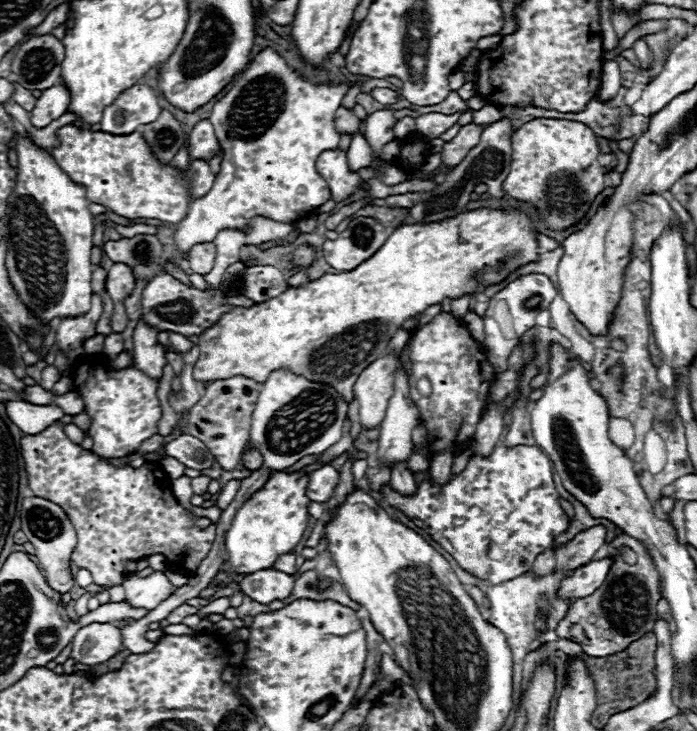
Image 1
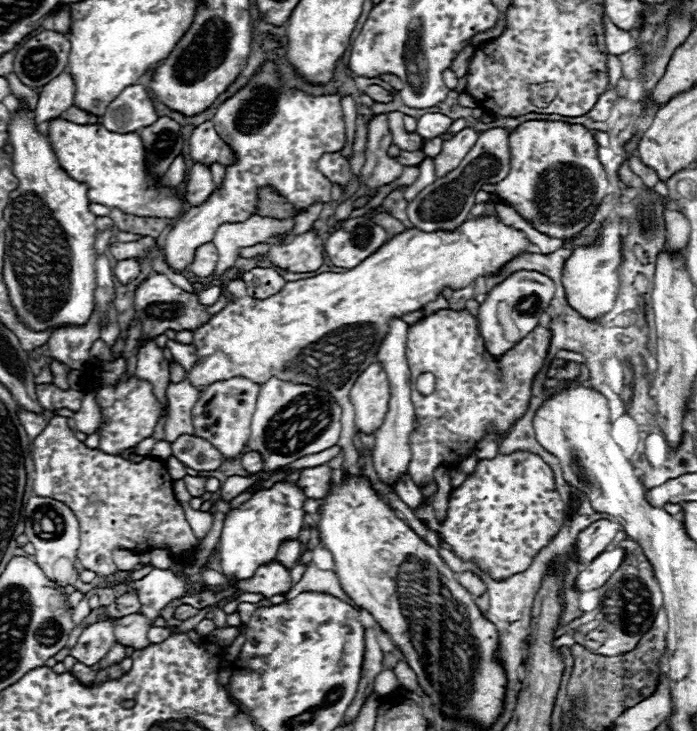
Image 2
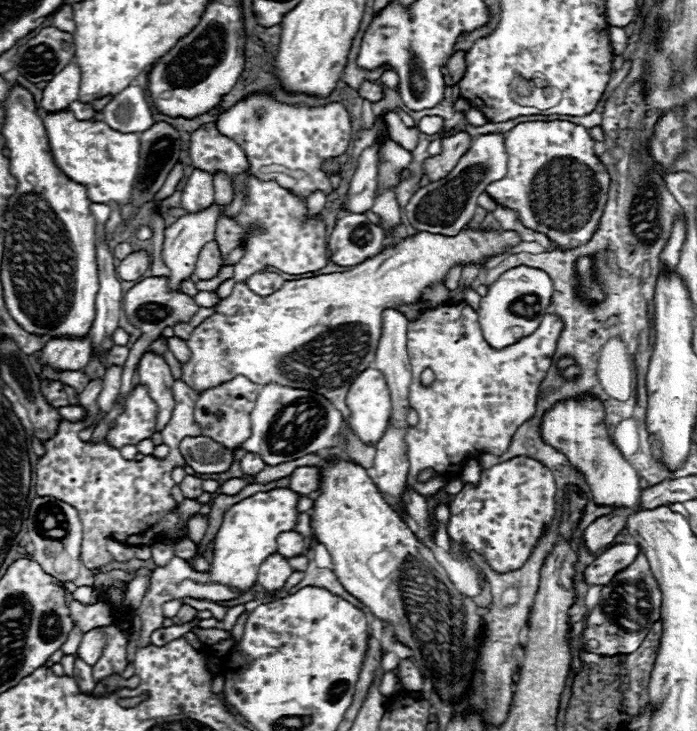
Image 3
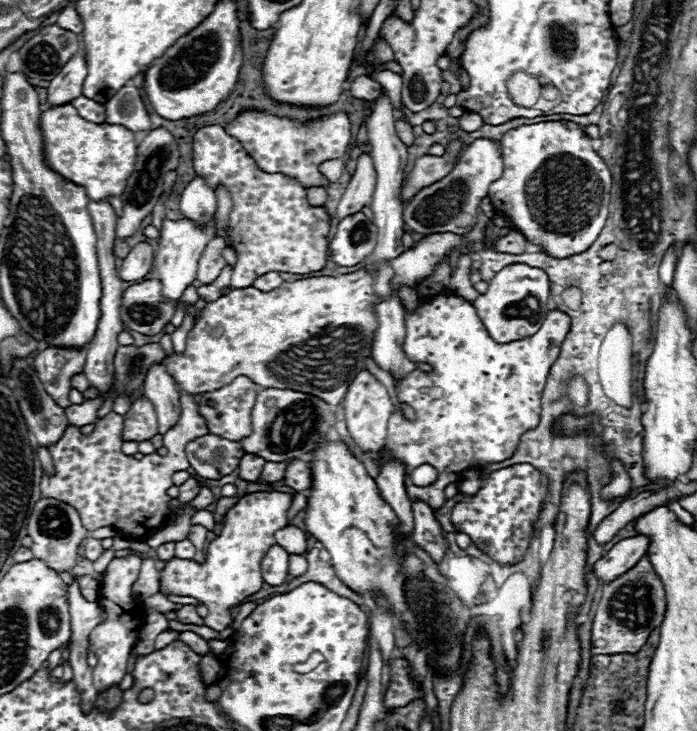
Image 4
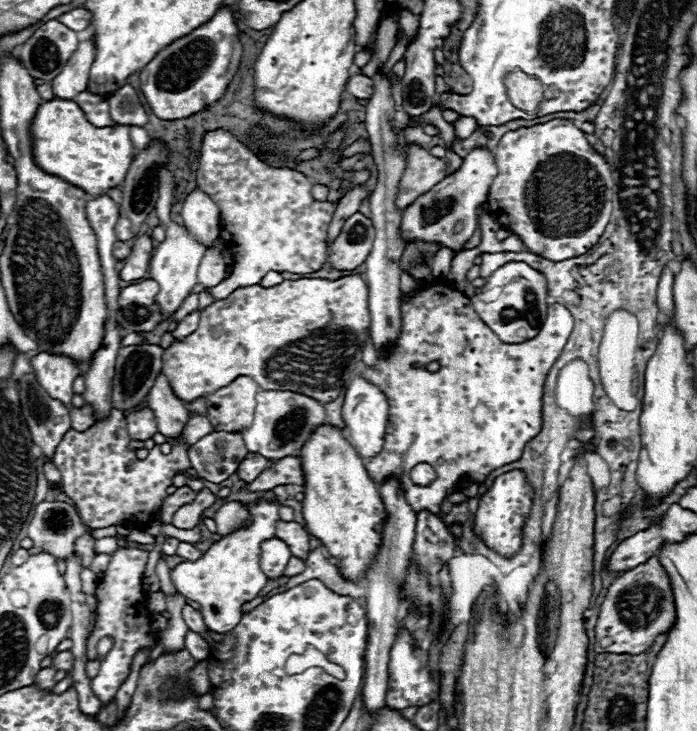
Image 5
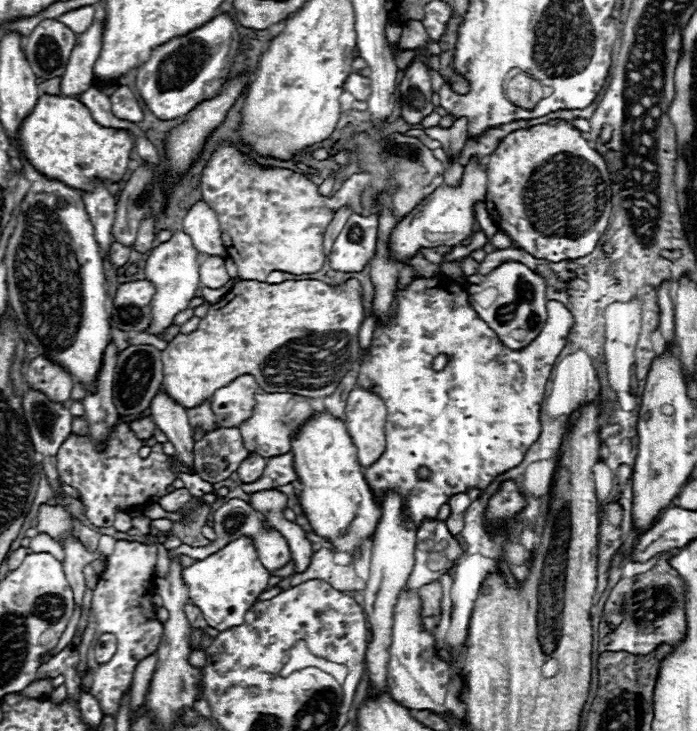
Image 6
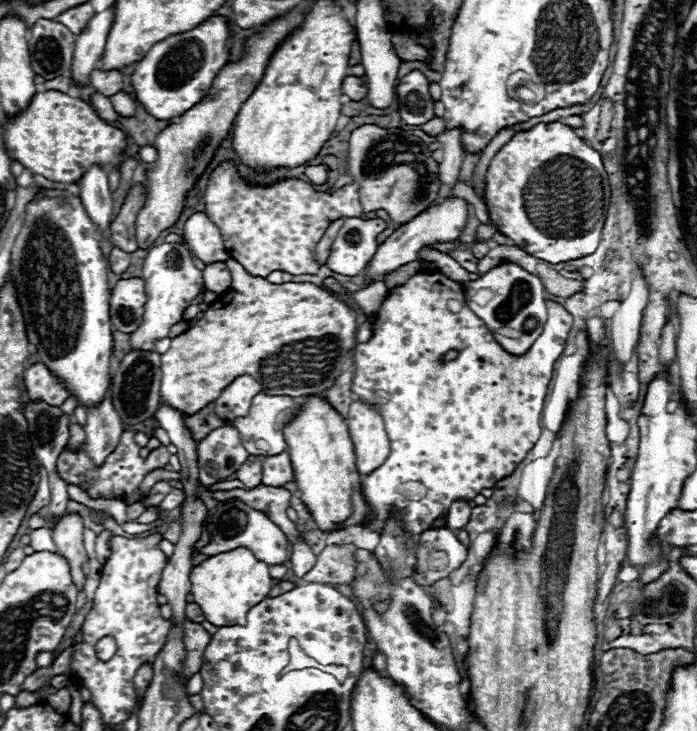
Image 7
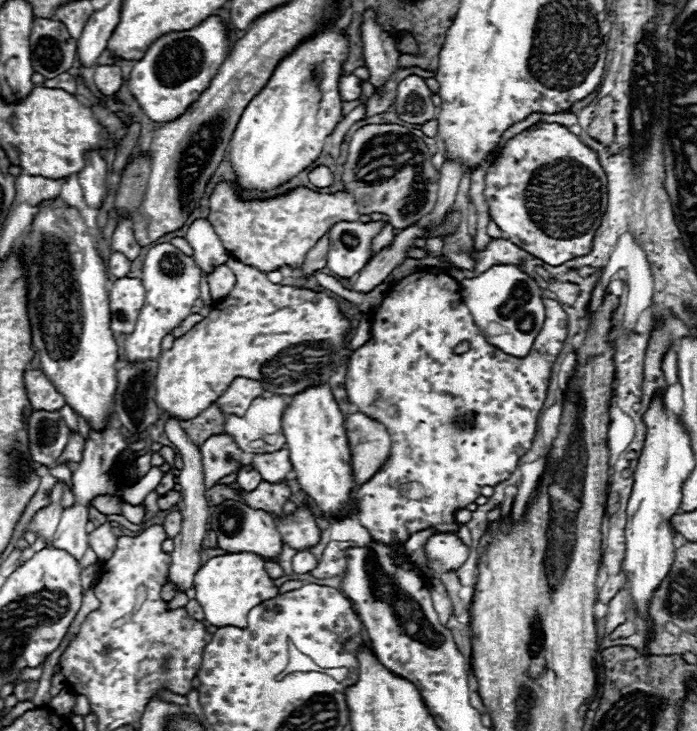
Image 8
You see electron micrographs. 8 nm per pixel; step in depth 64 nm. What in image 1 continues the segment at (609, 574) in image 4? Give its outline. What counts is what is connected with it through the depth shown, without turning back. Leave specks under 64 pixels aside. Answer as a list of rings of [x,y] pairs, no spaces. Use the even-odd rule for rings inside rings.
[[[602,558],[602,560],[596,560],[596,562],[590,562],[586,566],[576,568],[570,576],[566,576],[560,582],[556,596],[562,598],[562,600],[564,598],[576,600],[576,598],[592,594],[604,582],[604,578],[610,570],[610,564],[612,564],[610,558]]]

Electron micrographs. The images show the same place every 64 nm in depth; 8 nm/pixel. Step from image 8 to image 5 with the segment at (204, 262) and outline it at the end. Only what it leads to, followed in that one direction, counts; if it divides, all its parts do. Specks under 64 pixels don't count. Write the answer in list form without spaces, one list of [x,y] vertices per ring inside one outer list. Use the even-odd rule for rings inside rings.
[[[198,186],[186,196],[182,204],[182,218],[188,230],[206,246],[210,246],[220,234],[220,210]]]

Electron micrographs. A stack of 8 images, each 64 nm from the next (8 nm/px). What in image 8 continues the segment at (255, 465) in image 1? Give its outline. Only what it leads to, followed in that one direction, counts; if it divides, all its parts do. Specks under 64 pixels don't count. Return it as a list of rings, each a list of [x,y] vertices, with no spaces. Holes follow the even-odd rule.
[[[246,464],[246,466],[242,466],[240,470],[238,470],[238,478],[236,478],[236,482],[240,484],[240,488],[242,490],[254,490],[260,482],[262,482],[262,478],[260,478],[260,472],[252,466],[252,464]]]

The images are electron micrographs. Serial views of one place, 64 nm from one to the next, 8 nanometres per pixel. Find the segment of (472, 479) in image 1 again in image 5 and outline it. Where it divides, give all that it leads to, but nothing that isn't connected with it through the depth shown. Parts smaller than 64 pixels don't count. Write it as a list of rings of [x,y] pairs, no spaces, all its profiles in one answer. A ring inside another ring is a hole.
[[[510,470],[506,474],[500,474],[492,480],[492,486],[482,494],[478,502],[478,510],[474,514],[474,526],[472,532],[494,552],[506,558],[514,558],[518,550],[522,548],[524,538],[524,524],[530,516],[532,504],[534,504],[534,488],[528,482],[528,476],[524,470]]]

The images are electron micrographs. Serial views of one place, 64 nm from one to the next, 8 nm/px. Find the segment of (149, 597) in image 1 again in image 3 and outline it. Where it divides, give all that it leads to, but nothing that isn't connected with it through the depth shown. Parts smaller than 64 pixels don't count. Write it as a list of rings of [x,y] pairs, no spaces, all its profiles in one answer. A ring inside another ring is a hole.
[[[274,488],[270,492],[258,492],[242,502],[234,504],[226,514],[220,532],[212,544],[214,562],[210,568],[210,576],[202,576],[202,572],[194,572],[186,560],[172,558],[166,566],[154,568],[150,574],[150,586],[146,596],[142,598],[142,606],[138,608],[138,616],[142,618],[142,636],[138,646],[150,644],[150,634],[156,628],[163,627],[162,604],[174,598],[202,598],[202,600],[231,600],[252,588],[258,576],[260,564],[276,552],[276,538],[282,532],[290,532],[298,524],[298,500],[302,496],[290,488]]]

